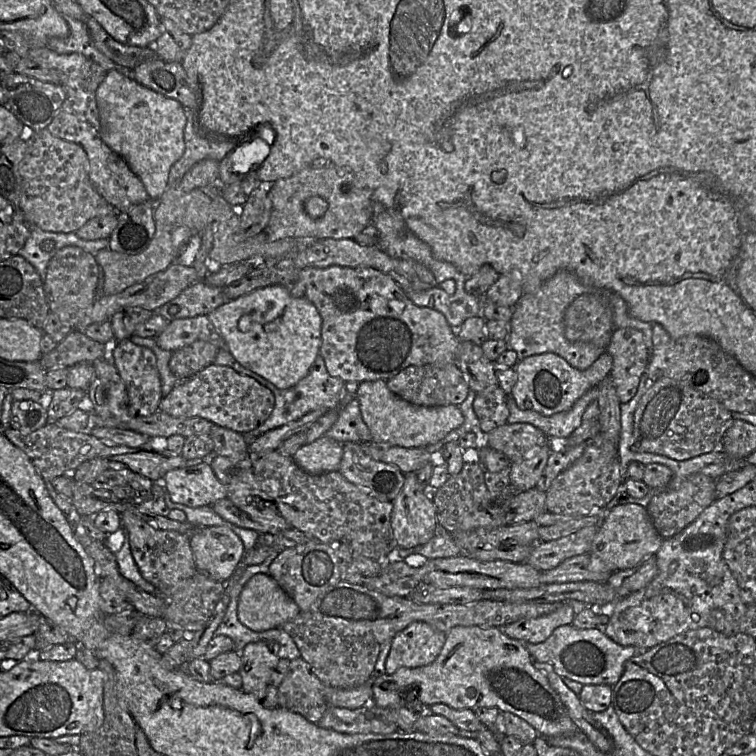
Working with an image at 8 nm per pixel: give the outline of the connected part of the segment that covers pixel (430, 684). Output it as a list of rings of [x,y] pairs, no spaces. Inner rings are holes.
[[[453,627],[446,633],[445,643],[432,663],[414,668],[401,667],[392,674],[384,673],[373,677],[372,692],[372,702],[379,708],[410,708],[411,702],[417,697],[425,708],[437,703],[455,709],[497,708],[500,712],[509,712],[524,719],[543,737],[571,735],[579,731],[544,671],[535,666],[525,642],[509,638],[502,628],[498,627]],[[413,686],[417,687],[417,692],[413,696],[410,695],[410,700],[407,701],[404,694]]]

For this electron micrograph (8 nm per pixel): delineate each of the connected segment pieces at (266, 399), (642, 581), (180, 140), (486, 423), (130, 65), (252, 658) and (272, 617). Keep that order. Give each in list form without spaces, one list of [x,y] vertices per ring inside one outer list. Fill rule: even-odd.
[[[214,363],[190,378],[178,381],[159,403],[159,410],[173,417],[201,417],[241,434],[261,425],[271,414],[273,407],[274,397],[268,388],[231,367]]]
[[[656,554],[645,558],[638,566],[613,573],[607,583],[614,587],[619,599],[646,587],[658,575]]]
[[[115,69],[108,71],[106,78],[98,86],[96,103],[102,141],[127,162],[132,172],[143,183],[150,199],[158,200],[167,188],[172,165],[181,158],[185,150],[185,108],[179,101],[155,92]]]
[[[499,383],[476,393],[473,408],[479,420],[480,438],[507,423],[509,409],[508,395]]]
[[[87,17],[85,22],[96,48],[124,68],[133,69],[158,57],[153,47],[130,46],[113,39],[92,17]]]
[[[258,641],[247,644],[241,651],[241,690],[253,694],[261,702],[266,696],[273,670],[279,663],[280,645],[275,641]]]
[[[256,574],[246,583],[237,606],[238,620],[255,632],[280,628],[299,613],[293,599],[266,574]]]

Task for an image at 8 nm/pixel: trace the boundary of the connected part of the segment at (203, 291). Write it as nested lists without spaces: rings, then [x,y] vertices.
[[[202,279],[183,290],[174,300],[175,305],[169,306],[168,312],[176,313],[177,318],[208,315],[227,301],[223,287],[207,285]]]

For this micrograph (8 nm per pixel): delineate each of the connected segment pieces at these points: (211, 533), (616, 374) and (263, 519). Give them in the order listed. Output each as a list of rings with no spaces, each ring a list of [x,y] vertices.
[[[224,526],[195,527],[189,543],[198,571],[226,582],[246,554],[241,539]]]
[[[617,328],[605,352],[612,357],[609,377],[620,403],[626,403],[635,395],[649,361],[644,335],[634,328]]]
[[[228,497],[216,501],[211,507],[224,520],[262,535],[274,535],[291,527],[274,508],[257,508],[255,505],[238,506]]]

